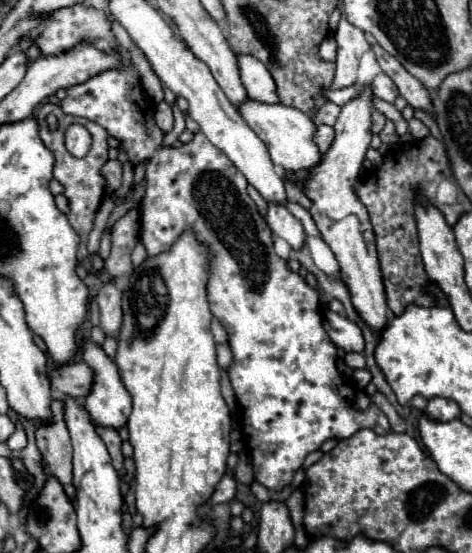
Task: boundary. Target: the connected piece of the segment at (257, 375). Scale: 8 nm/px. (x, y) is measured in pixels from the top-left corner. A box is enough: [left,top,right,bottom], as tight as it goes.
[61,56,389,492]

